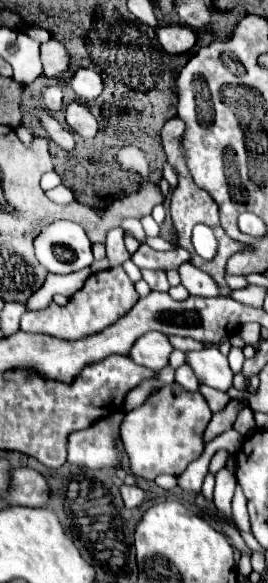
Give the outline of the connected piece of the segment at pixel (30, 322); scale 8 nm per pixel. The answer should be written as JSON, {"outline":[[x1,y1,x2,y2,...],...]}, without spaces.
{"outline":[[121,266,91,274,85,282,85,286,71,296,71,300,65,306,57,306,51,302,47,308,37,310,37,312,27,312,21,318,21,330,26,332,43,332,43,334,53,334,63,340,77,340,87,334,97,334,105,330,107,326,115,324,121,316,125,316,133,304,139,300,137,292,133,292,133,282,129,276,125,276,125,270]]}

